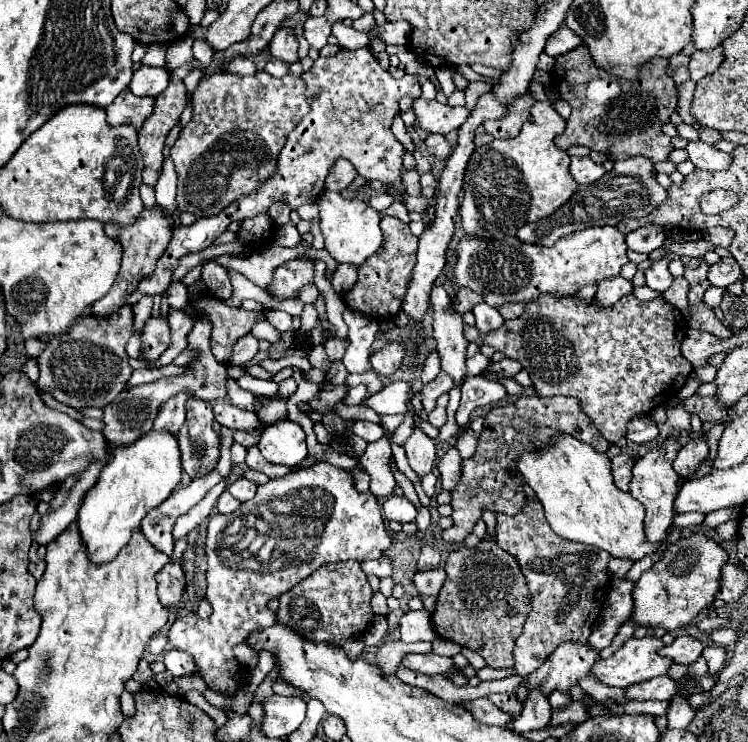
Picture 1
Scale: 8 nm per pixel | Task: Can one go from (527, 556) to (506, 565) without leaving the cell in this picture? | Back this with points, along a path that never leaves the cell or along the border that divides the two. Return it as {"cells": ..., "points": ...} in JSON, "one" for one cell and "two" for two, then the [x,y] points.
{"cells":"two","points":[[496,539],[498,546],[508,552],[508,554],[512,554],[519,562],[531,594],[532,609],[515,645]]}

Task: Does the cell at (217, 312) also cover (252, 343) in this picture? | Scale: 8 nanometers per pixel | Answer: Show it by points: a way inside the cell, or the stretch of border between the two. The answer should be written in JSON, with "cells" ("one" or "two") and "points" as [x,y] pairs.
{"cells":"two","points":[[229,365],[229,361],[234,346],[236,345],[236,342],[240,338],[249,335]]}

